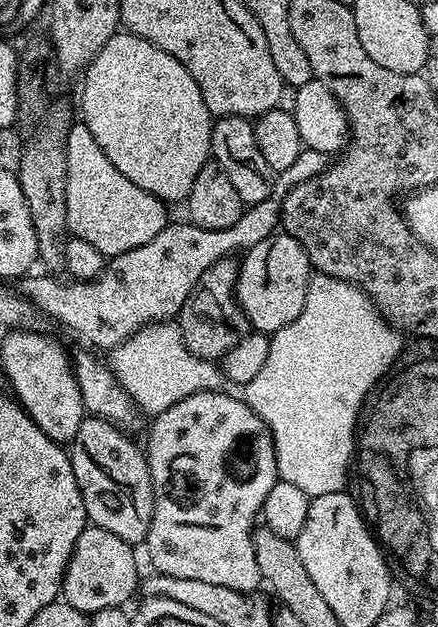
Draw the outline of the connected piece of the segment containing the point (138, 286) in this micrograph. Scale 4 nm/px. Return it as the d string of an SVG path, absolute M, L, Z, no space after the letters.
M305 148L299 153L297 160L293 160L293 164L289 164L289 168L278 171L274 175L274 186L268 198L244 209L241 219L237 220L232 228L205 229L195 226L190 220L182 220L183 222L171 220L168 221L165 228L161 228L161 232L157 232L157 236L153 236L153 240L149 240L149 244L141 244L141 248L133 248L129 252L114 255L104 265L103 271L93 280L58 282L55 279L58 277L47 272L39 272L39 275L36 273L34 276L24 276L18 279L18 293L29 299L35 305L36 311L42 315L43 313L48 314L61 325L68 326L81 341L96 346L96 348L91 348L96 351L110 352L120 346L129 336L137 333L141 327L150 326L152 322L166 322L174 319L178 315L179 309L185 304L189 292L193 292L193 284L197 284L197 280L201 280L201 275L205 273L210 264L215 264L219 259L251 250L262 240L276 233L282 223L284 198L288 192L297 188L297 184L305 184L305 180L313 180L313 176L325 172L328 165L329 156L325 152Z

